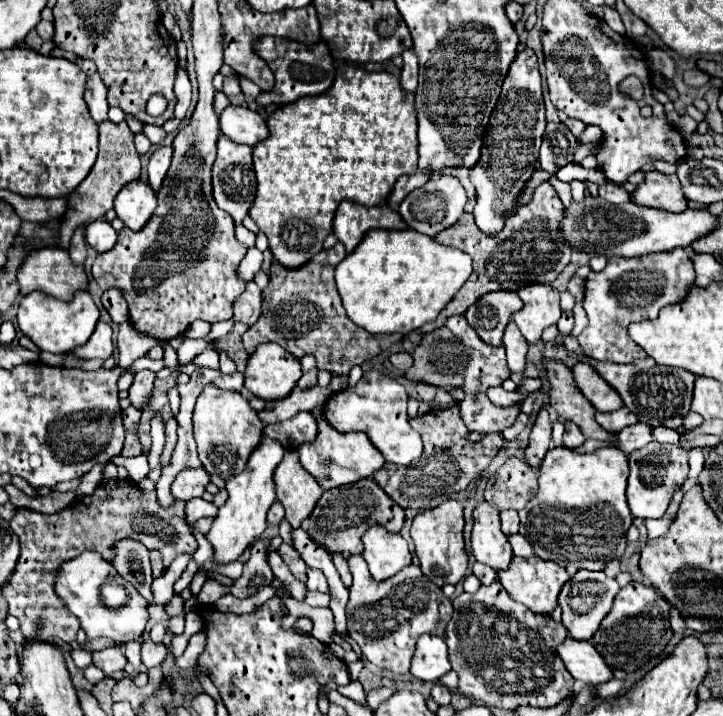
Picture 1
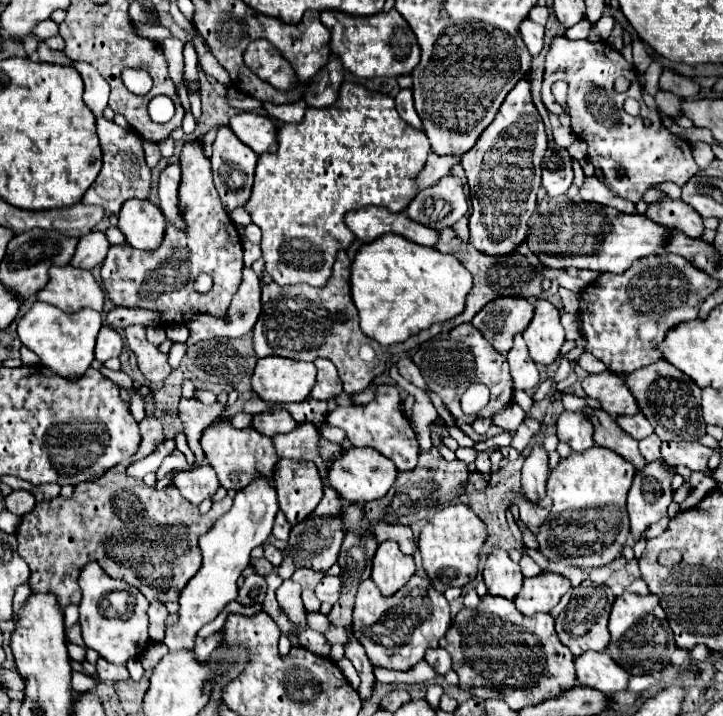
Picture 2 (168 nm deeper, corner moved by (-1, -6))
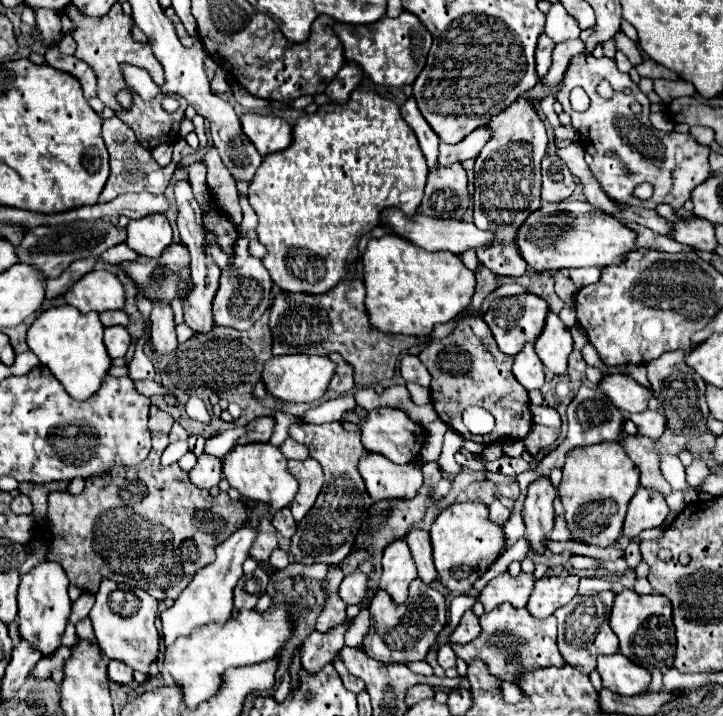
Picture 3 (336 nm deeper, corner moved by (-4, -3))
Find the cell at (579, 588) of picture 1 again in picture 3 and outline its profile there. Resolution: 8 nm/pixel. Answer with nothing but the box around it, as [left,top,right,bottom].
[555,604,619,674]

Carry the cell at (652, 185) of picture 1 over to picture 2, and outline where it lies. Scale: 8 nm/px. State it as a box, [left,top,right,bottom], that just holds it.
[646,197,704,239]

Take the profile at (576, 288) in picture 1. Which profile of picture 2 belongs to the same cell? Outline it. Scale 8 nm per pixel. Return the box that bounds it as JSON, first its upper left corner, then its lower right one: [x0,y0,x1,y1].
[560,287,578,313]

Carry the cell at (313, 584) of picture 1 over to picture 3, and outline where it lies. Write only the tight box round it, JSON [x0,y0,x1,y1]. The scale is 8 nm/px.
[339,574,367,604]

